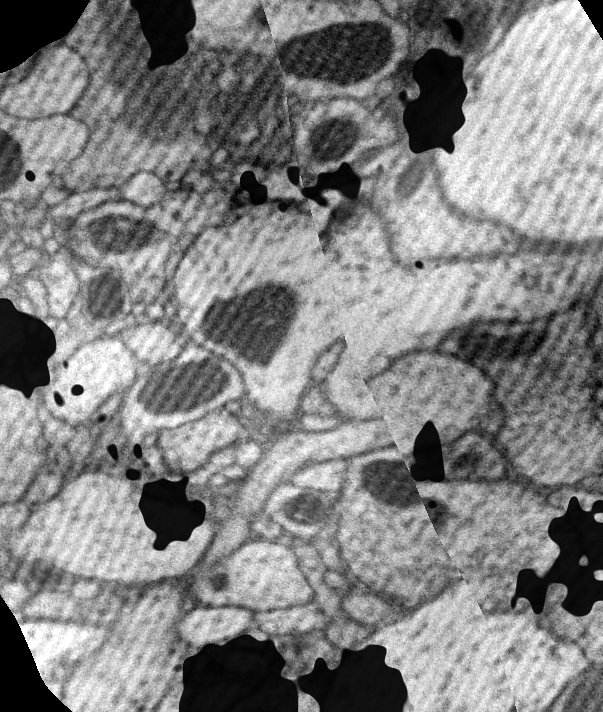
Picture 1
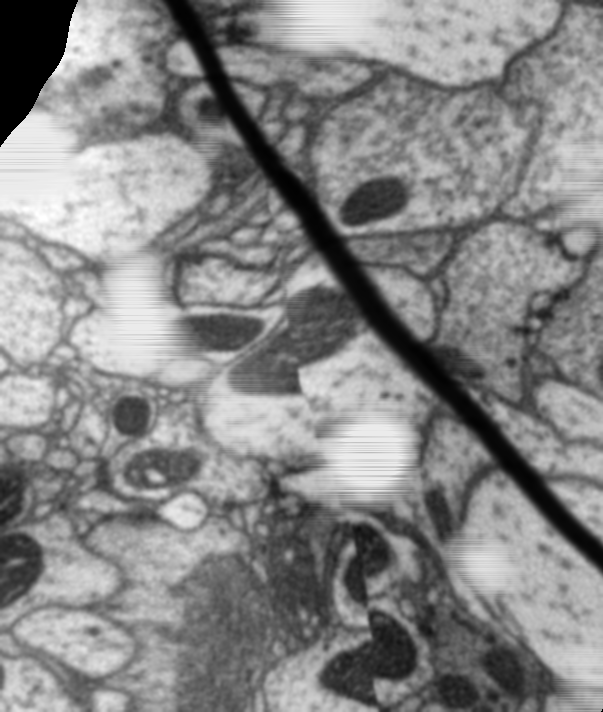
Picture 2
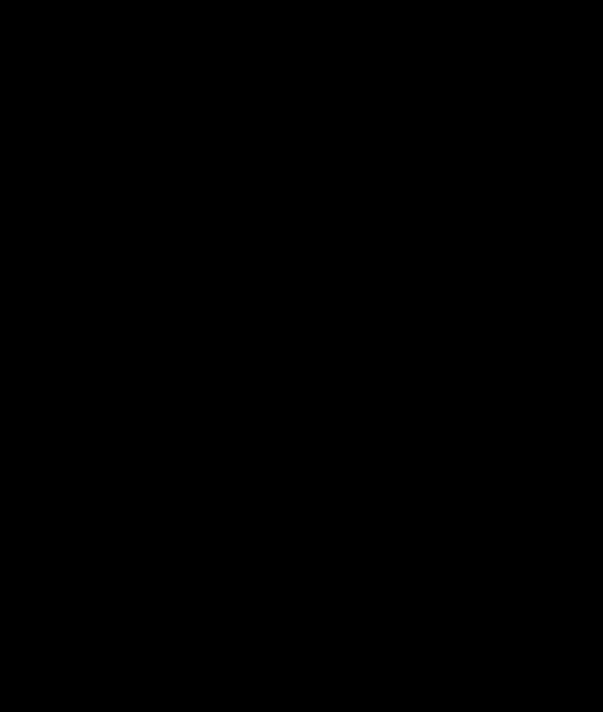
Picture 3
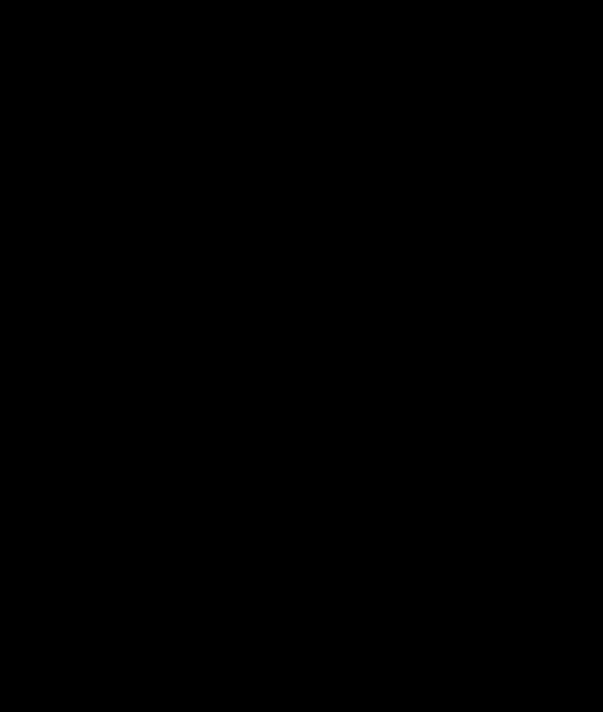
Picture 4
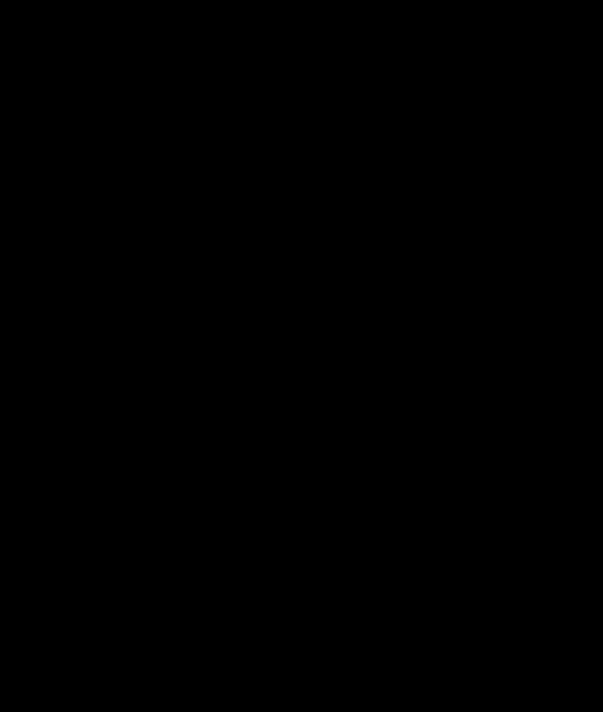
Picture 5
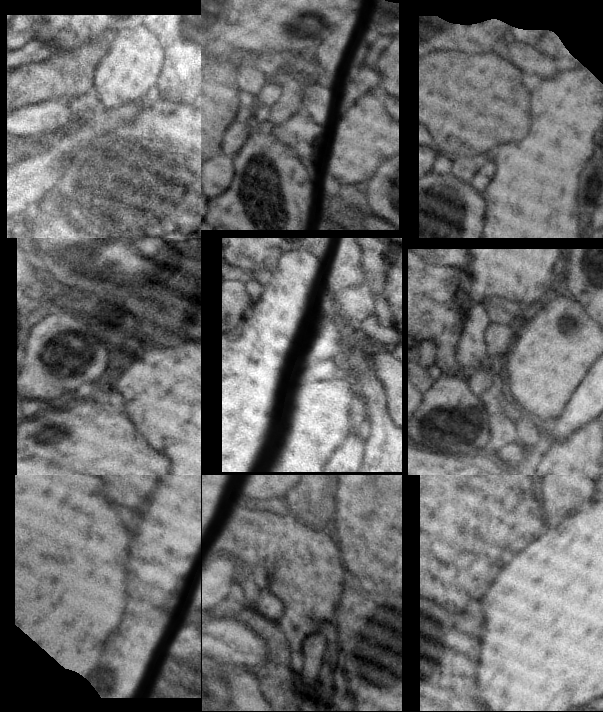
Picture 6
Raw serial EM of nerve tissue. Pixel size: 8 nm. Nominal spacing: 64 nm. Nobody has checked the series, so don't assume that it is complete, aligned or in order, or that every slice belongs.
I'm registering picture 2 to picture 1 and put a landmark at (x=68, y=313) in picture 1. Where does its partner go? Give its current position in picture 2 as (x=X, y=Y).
(x=97, y=404)

